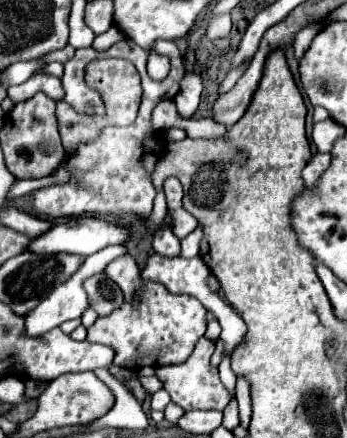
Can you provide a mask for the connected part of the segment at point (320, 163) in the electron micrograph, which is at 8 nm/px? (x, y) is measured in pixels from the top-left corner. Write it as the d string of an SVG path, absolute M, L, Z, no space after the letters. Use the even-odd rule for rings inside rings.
M315 154L309 164L305 166L303 170L303 180L305 180L305 186L313 188L319 180L319 176L329 168L329 162L331 162L331 154Z

